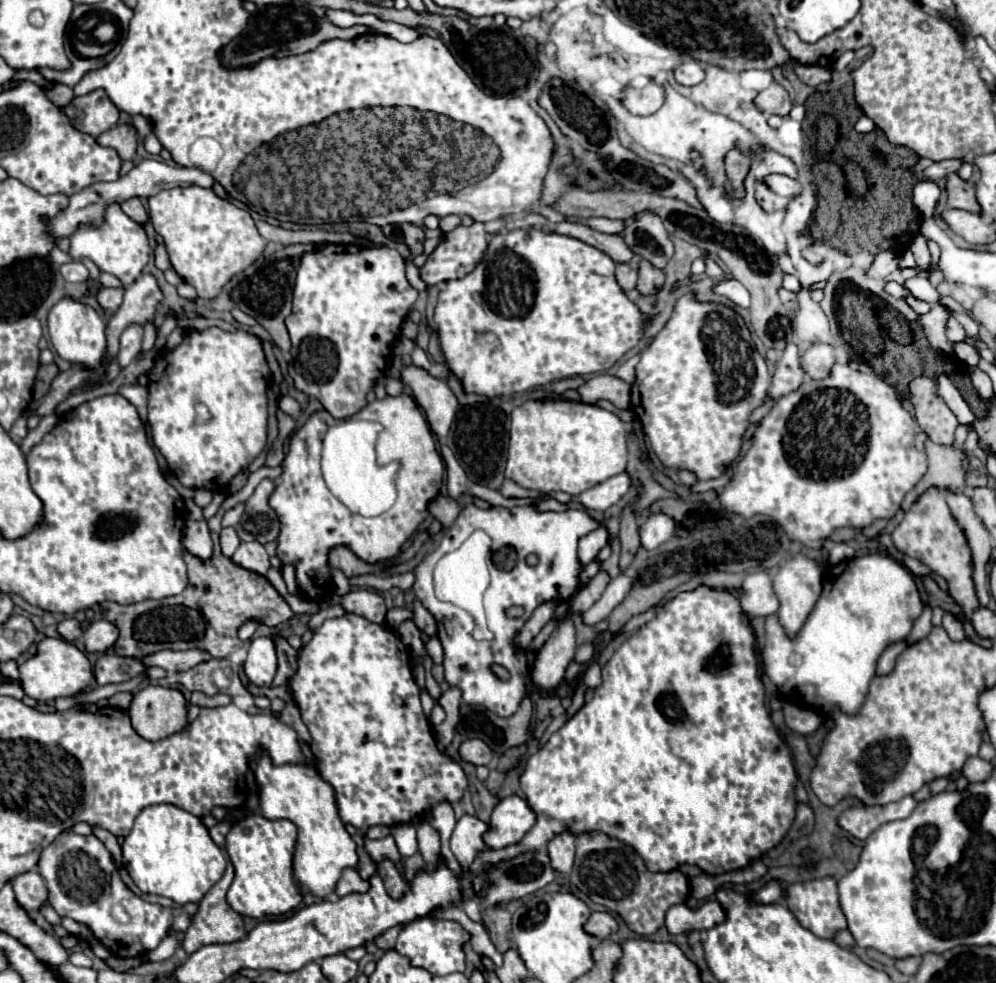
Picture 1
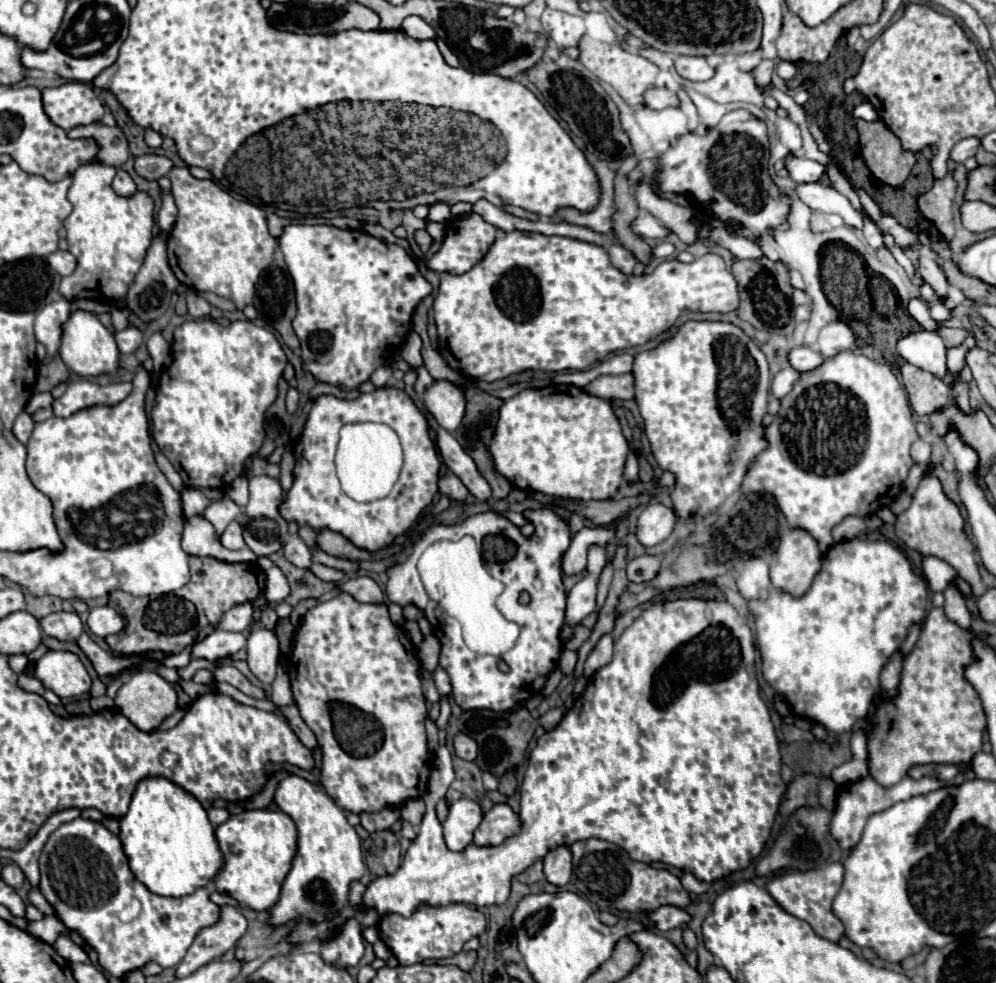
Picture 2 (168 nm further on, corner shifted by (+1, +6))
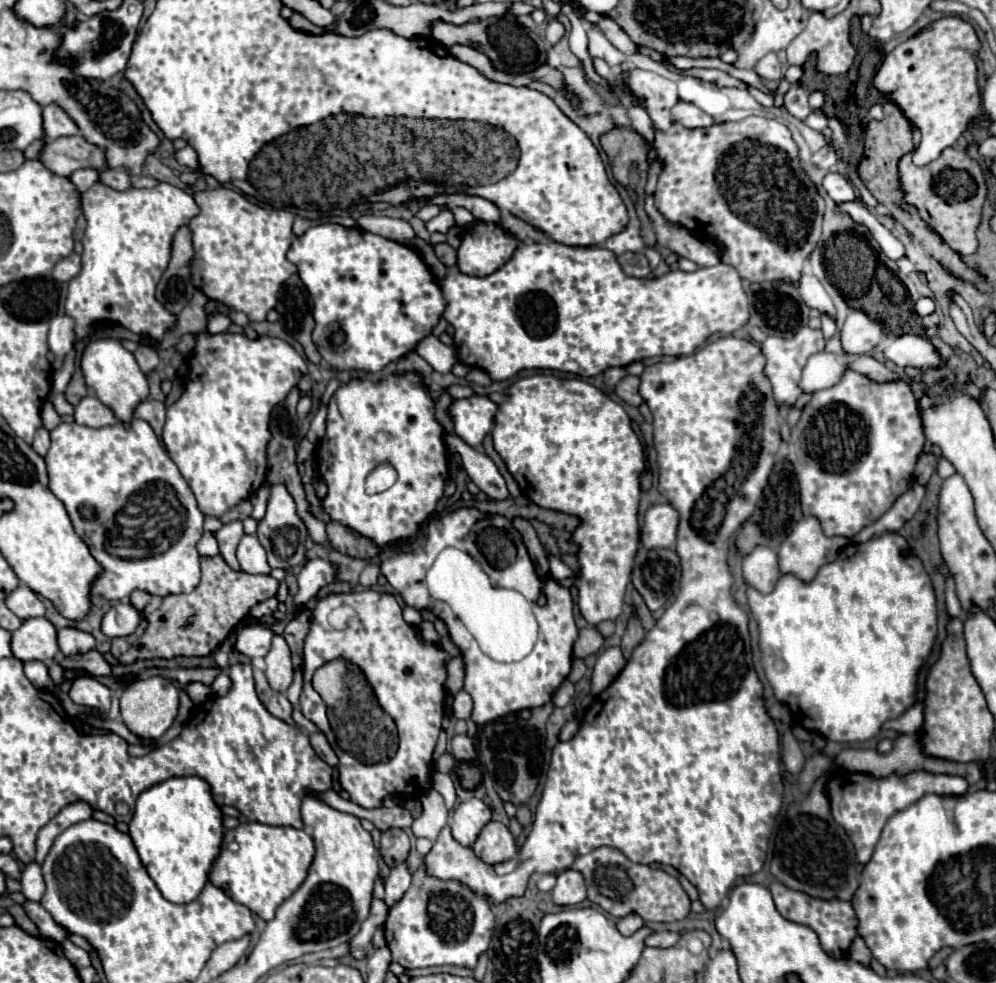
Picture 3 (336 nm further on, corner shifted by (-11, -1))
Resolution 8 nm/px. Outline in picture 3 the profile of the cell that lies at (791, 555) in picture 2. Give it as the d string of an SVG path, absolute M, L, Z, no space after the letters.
M802 517L780 545L780 571L810 581L846 543L846 537L826 537L816 517Z

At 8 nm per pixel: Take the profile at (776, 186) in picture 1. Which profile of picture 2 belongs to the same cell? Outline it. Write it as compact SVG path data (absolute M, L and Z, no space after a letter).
M814 182L814 184L798 184L796 194L810 208L824 210L828 214L840 214L846 224L862 228L862 216L850 206L848 198L842 196L840 192L836 192L834 188L822 186L818 182Z

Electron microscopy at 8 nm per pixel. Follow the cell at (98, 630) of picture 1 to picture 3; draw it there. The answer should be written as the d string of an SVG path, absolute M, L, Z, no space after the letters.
M116 603L102 619L102 631L108 637L124 637L136 631L140 623L140 613L130 603Z

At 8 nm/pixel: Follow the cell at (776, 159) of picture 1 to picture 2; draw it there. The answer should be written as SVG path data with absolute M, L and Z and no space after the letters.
M788 156L788 158L784 158L784 164L794 182L818 182L820 176L824 174L824 166L814 160L808 160L808 158Z

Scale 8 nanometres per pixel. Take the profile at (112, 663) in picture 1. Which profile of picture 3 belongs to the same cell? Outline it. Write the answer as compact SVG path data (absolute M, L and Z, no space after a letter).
M92 649L84 655L74 655L74 657L64 657L58 661L60 667L64 669L74 669L74 671L86 671L92 677L102 677L110 675L110 665L104 661L104 657Z

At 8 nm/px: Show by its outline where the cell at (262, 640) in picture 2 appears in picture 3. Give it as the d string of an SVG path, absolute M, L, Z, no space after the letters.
M282 635L274 637L272 649L266 655L266 677L268 683L274 691L286 691L294 679L294 669L292 669L292 659L290 659L290 649L284 641Z

